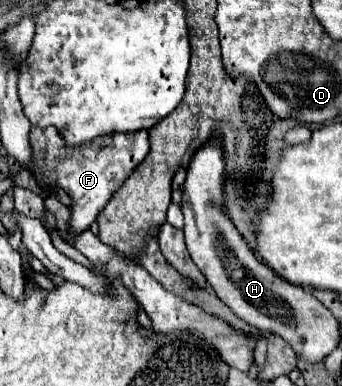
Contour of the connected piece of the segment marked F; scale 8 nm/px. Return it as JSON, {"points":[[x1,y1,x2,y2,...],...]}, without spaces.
{"points":[[32,128,30,134,30,146,34,152,36,172,52,172,52,180,46,180,46,184,54,182,56,186,62,186,72,204,70,208,70,224,68,234,78,236,84,230,90,228,90,224,96,220,98,212,104,208,104,204,110,200,112,192,122,184,122,180,128,178,128,174,140,164,140,160,148,154,148,132,112,132,106,136,94,138,90,144,78,146,78,148,66,148,62,144,62,138,54,128]]}

